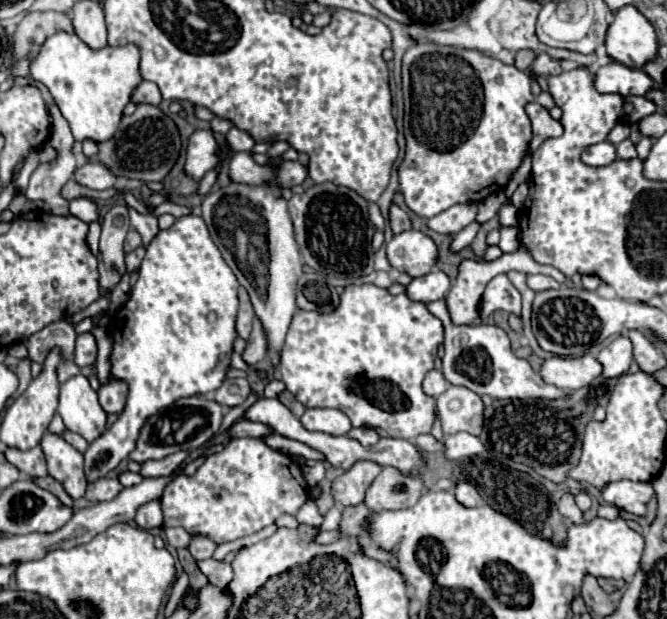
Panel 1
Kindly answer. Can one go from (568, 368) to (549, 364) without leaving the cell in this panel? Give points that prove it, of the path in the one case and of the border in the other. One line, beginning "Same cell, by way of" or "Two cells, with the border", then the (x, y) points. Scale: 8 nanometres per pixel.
Same cell, by way of (558, 366)

